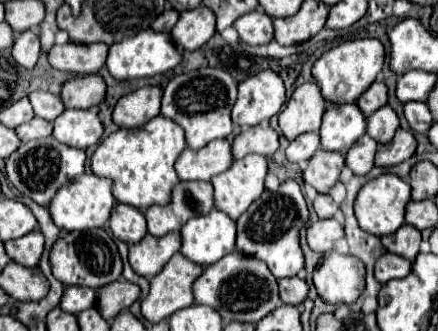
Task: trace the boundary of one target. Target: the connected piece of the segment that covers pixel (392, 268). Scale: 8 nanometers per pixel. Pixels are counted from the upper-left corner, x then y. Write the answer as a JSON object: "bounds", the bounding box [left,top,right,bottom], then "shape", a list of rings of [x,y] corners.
{"bounds":[375,252,411,284],"shape":[[[387,252],[375,264],[375,278],[377,278],[377,282],[385,284],[385,282],[389,282],[393,278],[405,278],[409,274],[409,270],[411,270],[409,260]]]}

